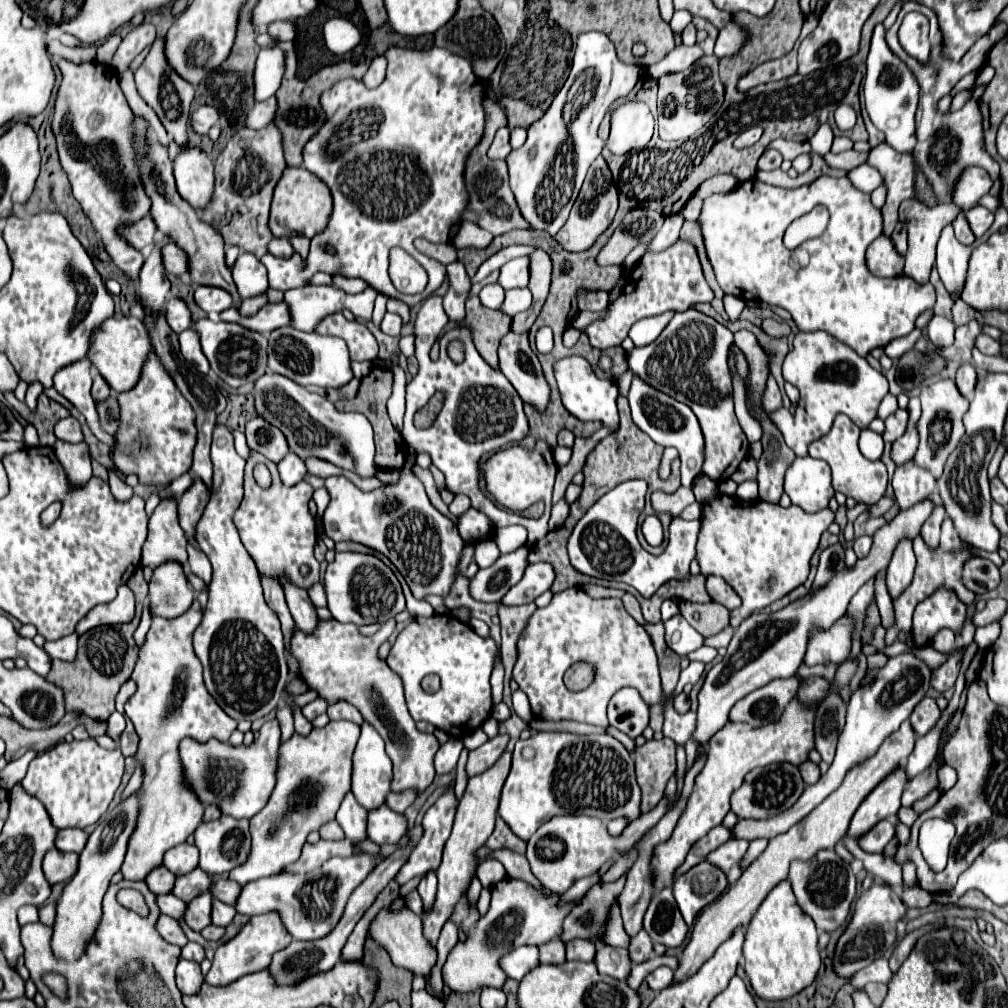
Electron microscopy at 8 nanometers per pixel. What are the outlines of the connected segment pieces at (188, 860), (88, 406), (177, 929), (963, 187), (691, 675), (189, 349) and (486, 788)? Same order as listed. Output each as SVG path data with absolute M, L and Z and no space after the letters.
M179 844L175 848L169 848L169 852L163 856L163 866L169 868L175 876L183 876L191 872L197 866L199 850L193 844Z
M87 358L75 362L75 364L69 364L67 368L59 370L53 378L53 388L65 396L87 420L89 428L93 430L93 434L108 445L115 444L115 439L112 435L103 432L101 426L99 426L99 416L97 416L97 410L95 410L95 404L93 404L93 398L91 398L91 362Z
M161 914L159 920L157 920L157 924L155 924L155 928L159 930L161 938L167 940L169 944L177 944L177 946L183 948L183 946L189 942L189 940L185 938L181 926L177 924L177 920L171 918L171 916L163 916L163 914Z
M977 166L965 168L963 176L959 176L959 184L955 184L955 192L951 200L963 210L969 210L979 202L983 194L989 192L991 186L993 182L989 180L989 174L983 168L977 168Z
M691 661L687 668L680 673L680 680L677 684L677 694L683 692L687 684L694 685L700 678L705 669L705 664L699 661Z
M185 330L179 334L179 350L183 354L183 358L193 364L199 372L207 374L209 372L209 362L205 358L205 354L201 352L201 344L199 344L199 336L195 330Z
M505 752L489 770L469 778L467 790L465 790L465 794L459 802L459 808L457 808L453 832L451 832L451 836L445 844L445 850L443 850L443 862L437 868L439 870L439 890L437 890L435 906L429 914L423 914L425 936L429 938L431 944L437 944L439 930L449 920L453 906L459 902L459 898L463 896L463 890L469 888L471 878L475 876L475 868L477 868L475 860L477 858L473 856L473 852L475 852L475 848L481 848L485 844L485 840L491 836L491 832L495 828L499 796L501 796L501 788L505 784L505 778L507 778L509 770L511 770L511 752Z

